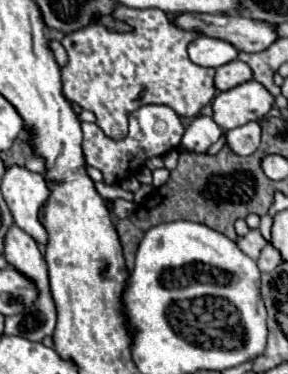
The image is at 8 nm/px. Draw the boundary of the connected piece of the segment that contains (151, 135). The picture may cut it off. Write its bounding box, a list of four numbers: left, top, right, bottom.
[83,105,185,185]

